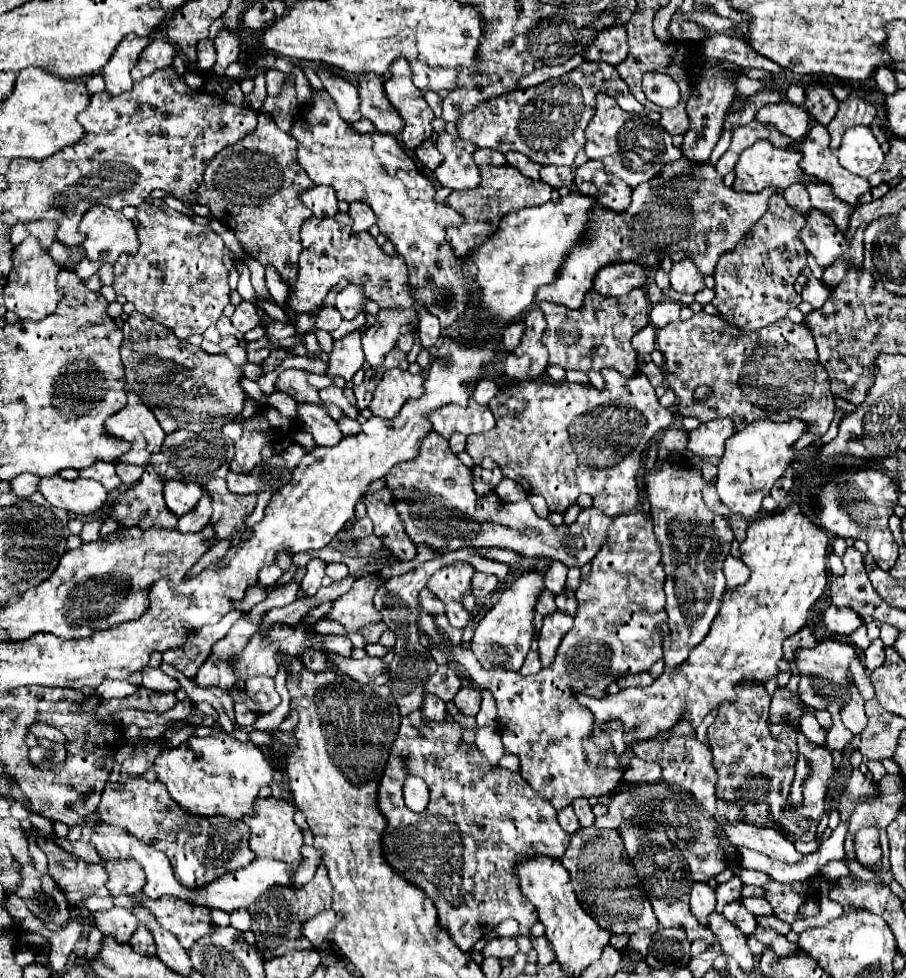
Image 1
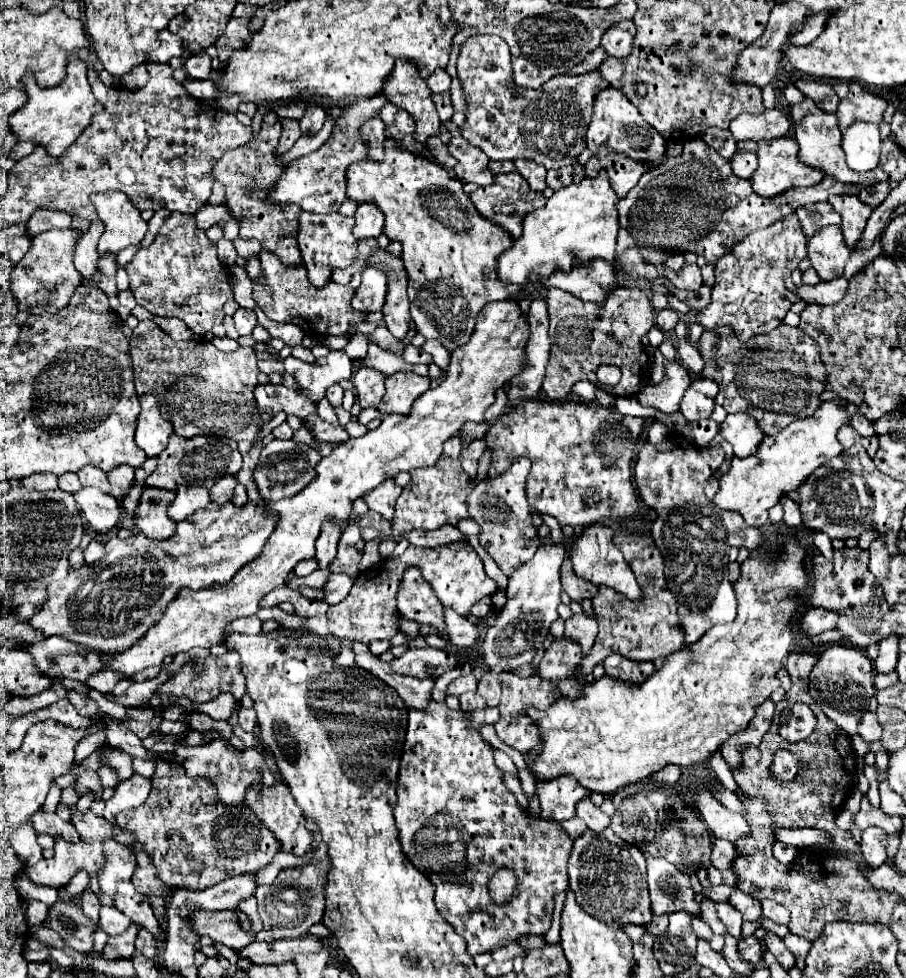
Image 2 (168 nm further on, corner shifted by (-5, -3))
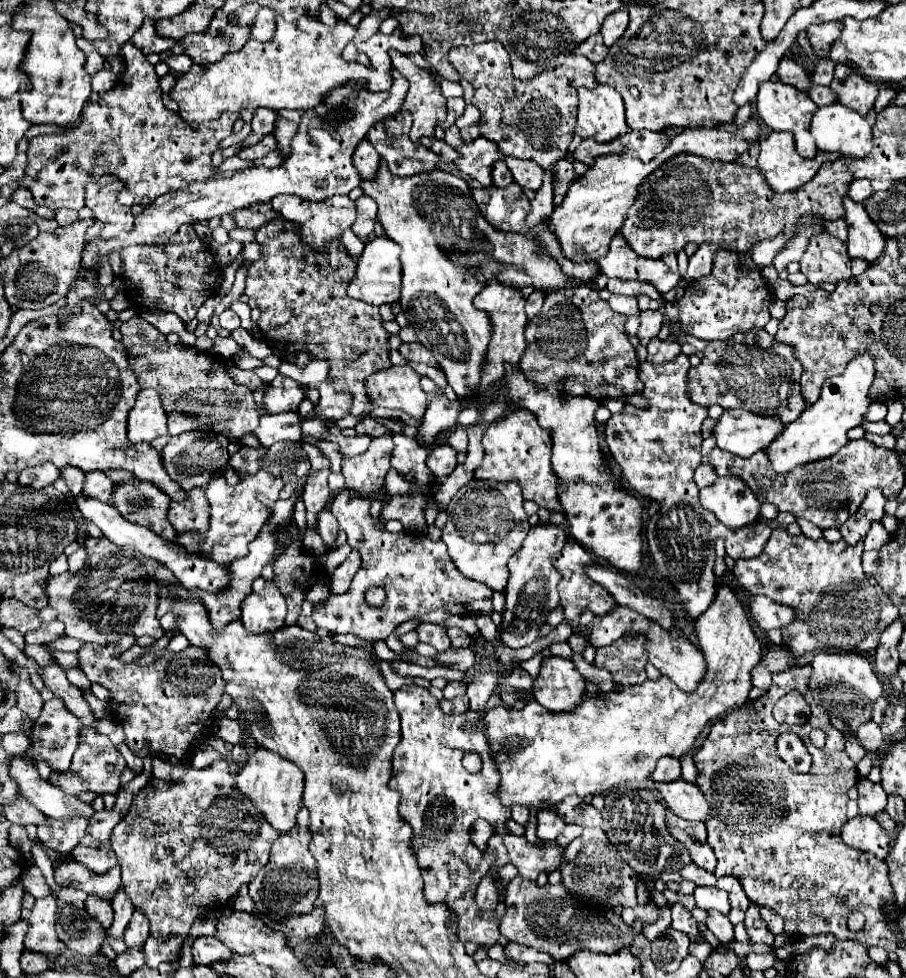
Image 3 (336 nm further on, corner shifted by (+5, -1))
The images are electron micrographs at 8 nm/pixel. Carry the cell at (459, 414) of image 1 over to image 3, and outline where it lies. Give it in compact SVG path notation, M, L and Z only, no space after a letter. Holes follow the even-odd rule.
M448 444L434 448L428 456L428 468L436 478L448 476L454 470L454 466L456 466L456 450L450 448Z

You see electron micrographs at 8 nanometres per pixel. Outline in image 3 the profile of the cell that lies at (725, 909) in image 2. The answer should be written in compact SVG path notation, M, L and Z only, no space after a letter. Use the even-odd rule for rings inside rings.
M696 886L694 890L694 900L696 904L706 904L708 908L720 910L722 914L730 912L728 906L728 894L716 886Z

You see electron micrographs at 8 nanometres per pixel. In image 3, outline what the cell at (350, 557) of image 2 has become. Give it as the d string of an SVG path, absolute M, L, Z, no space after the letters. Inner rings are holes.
M322 510L316 516L316 530L322 536L322 540L326 542L326 546L332 546L334 540L336 540L336 532L338 532L336 518L332 518L332 514L328 510Z

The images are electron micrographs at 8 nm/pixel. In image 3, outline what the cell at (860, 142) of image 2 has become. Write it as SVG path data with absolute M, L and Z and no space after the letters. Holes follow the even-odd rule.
M844 104L820 106L810 122L810 134L822 152L838 152L848 158L862 158L872 150L872 128Z

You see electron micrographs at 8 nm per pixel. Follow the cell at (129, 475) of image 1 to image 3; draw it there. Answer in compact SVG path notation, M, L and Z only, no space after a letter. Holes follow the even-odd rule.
M88 472L84 478L84 490L82 496L84 498L96 498L100 502L108 502L112 492L114 492L116 484L104 474L104 472Z

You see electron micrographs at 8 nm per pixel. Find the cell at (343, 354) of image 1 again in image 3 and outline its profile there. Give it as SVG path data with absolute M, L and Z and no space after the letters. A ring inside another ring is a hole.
M276 376L268 384L268 390L264 392L262 404L268 414L276 414L276 412L296 412L302 400L304 390L298 388L298 384L292 378Z

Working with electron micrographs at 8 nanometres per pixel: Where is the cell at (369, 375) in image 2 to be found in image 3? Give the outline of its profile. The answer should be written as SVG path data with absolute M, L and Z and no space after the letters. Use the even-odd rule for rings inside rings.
M330 380L320 384L318 392L320 392L318 404L314 406L312 412L302 416L302 420L312 420L312 418L340 420L340 418L344 418L348 414L348 394L336 394Z

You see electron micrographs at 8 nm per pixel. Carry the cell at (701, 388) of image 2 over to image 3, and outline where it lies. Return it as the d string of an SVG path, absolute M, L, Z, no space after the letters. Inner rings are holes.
M678 354L672 362L664 364L640 362L638 376L644 382L642 396L648 408L636 408L626 400L622 412L606 422L606 444L630 486L640 496L660 502L658 514L650 518L646 528L650 554L660 576L672 580L686 612L692 618L698 618L716 598L716 578L712 570L714 540L726 538L726 532L724 526L720 526L720 522L716 522L716 518L712 518L712 514L708 514L698 502L694 473L702 463L700 426L704 418L708 418L708 408L690 402L686 394L688 368L690 362L686 354ZM654 462L658 462L658 470ZM654 480L660 480L660 486L654 486Z

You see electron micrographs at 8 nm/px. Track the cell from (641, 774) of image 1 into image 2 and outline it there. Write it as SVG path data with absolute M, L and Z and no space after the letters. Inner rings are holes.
M670 764L670 768L664 768L662 772L656 772L654 778L656 778L658 782L662 782L662 784L674 784L674 782L680 778L680 774L682 774L682 768Z

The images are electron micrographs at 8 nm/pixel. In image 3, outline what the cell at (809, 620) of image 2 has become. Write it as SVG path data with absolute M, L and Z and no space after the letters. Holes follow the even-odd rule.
M762 594L748 596L748 610L750 610L750 616L756 622L756 626L762 630L786 626L794 618L794 614L792 614L792 610L788 610L788 606L782 606Z

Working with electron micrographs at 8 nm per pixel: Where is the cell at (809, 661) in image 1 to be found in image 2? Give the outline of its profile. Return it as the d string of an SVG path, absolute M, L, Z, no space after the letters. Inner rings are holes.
M830 646L820 656L810 674L810 696L820 704L824 714L846 734L854 736L862 712L868 710L870 698L876 694L874 688L874 666L864 650L850 646Z

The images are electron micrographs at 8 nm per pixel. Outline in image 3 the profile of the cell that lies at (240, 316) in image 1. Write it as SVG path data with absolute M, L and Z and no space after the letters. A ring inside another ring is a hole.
M228 308L228 310L224 310L220 316L220 326L224 328L224 330L228 330L228 332L232 332L232 330L236 330L236 328L240 328L240 318Z

